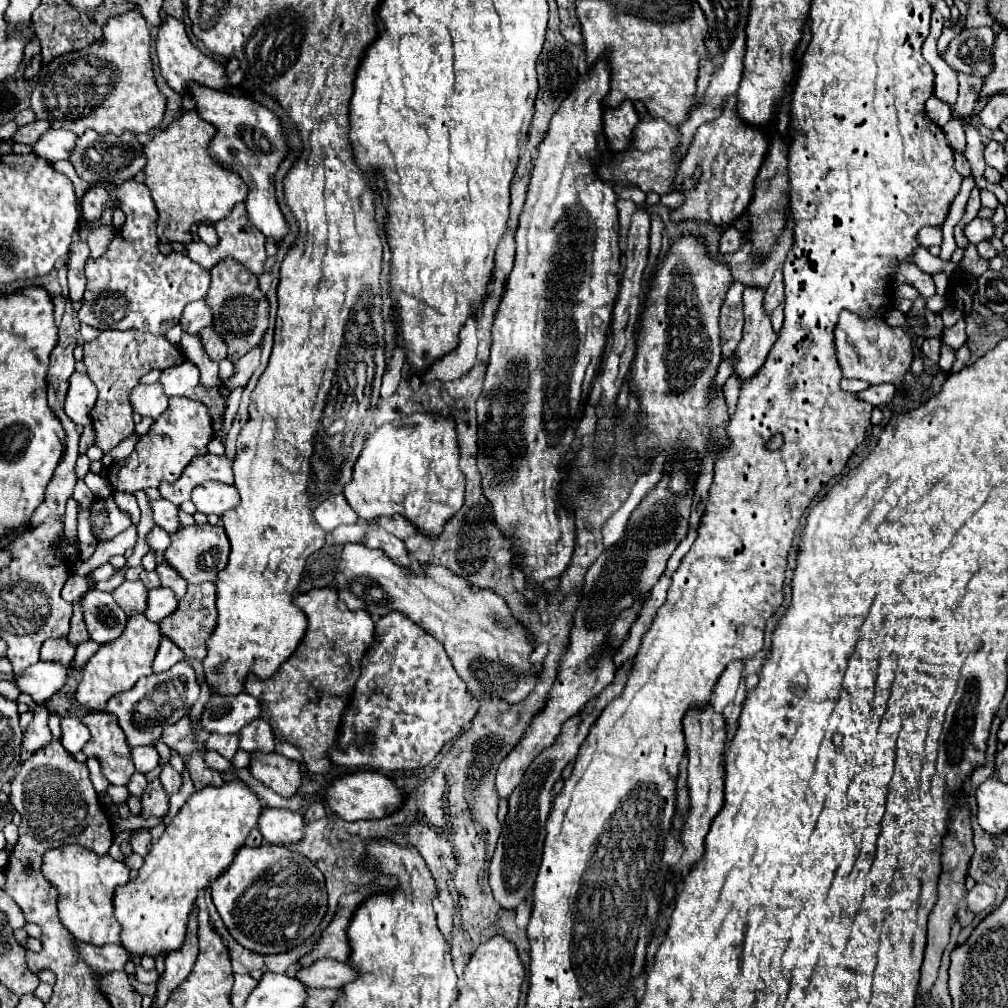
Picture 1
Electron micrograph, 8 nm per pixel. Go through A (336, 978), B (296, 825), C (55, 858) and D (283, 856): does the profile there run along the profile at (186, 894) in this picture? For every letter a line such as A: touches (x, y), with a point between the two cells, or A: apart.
A: apart
B: touches (259, 816)
C: touches (114, 909)
D: touches (226, 867)

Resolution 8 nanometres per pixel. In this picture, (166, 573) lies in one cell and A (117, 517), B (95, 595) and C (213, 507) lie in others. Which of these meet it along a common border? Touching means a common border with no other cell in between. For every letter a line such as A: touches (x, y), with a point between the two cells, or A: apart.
A: apart
B: apart
C: apart

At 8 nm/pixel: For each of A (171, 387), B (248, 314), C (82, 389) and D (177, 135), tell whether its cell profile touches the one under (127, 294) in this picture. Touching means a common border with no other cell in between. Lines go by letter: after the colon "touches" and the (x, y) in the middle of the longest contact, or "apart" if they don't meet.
A: apart
B: touches (210, 284)
C: apart
D: touches (156, 209)

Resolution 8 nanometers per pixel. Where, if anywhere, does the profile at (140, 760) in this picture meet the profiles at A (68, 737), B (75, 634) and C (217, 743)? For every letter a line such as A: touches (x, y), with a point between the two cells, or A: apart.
A: apart
B: apart
C: apart

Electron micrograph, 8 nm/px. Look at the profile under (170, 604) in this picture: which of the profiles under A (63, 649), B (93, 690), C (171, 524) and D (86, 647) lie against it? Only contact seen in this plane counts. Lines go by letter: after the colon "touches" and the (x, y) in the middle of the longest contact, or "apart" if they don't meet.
A: apart
B: touches (149, 618)
C: apart
D: apart

